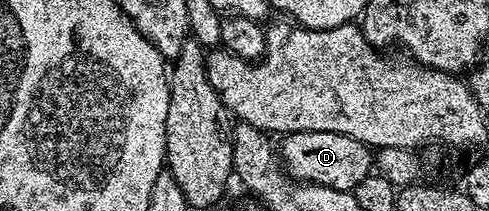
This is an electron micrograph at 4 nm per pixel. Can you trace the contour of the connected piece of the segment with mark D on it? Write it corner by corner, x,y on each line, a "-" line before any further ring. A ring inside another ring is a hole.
297,131
285,136
281,143
280,158
287,172
299,181
323,183
332,189
353,191
356,184
372,173
371,148
347,135

